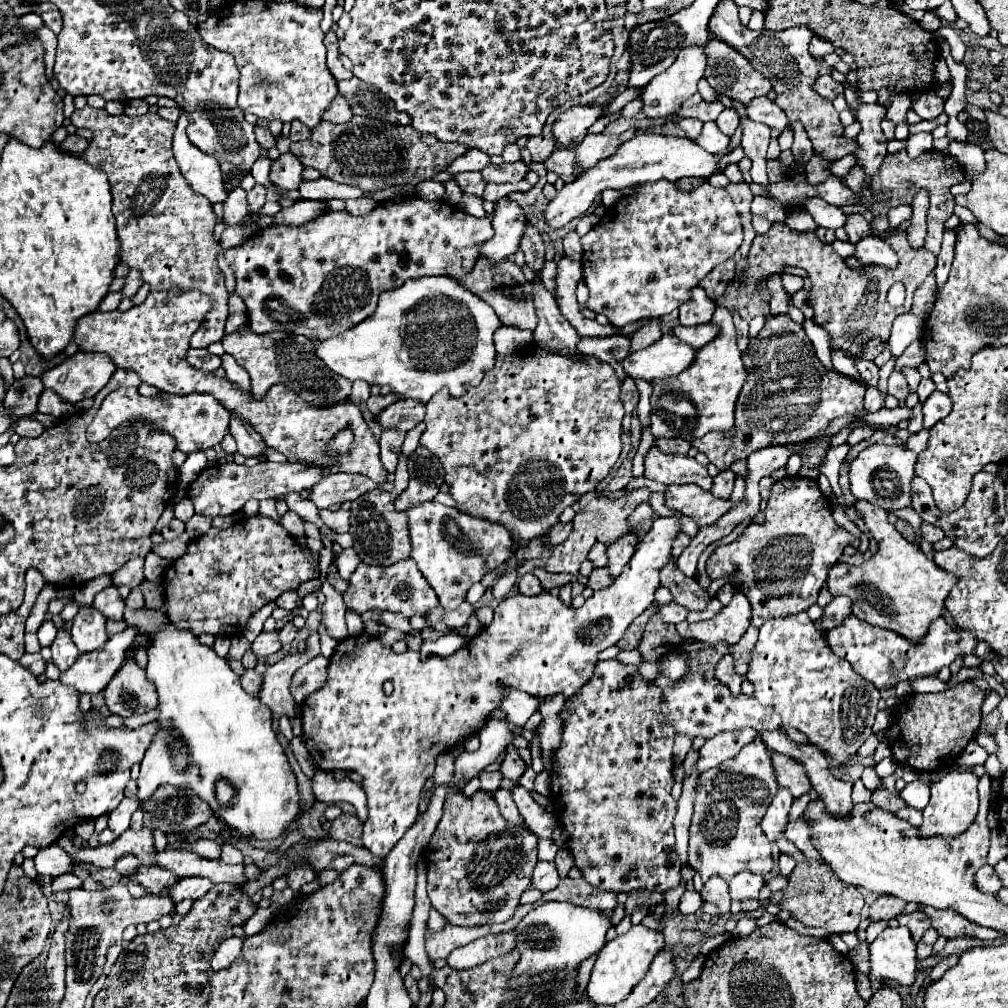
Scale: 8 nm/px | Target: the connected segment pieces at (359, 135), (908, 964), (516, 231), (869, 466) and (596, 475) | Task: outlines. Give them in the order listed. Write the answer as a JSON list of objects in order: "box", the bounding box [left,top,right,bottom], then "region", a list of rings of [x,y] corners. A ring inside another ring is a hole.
[{"box":[291,116,467,192],"region":[[[353,116],[345,124],[319,122],[319,126],[311,128],[307,140],[291,142],[291,154],[295,154],[303,166],[319,170],[323,178],[369,192],[403,184],[417,186],[447,170],[447,166],[467,150],[467,146],[457,142],[445,144],[427,134],[423,136],[413,126],[397,126],[367,116]]]},{"box":[869,928,917,990],"region":[[[885,928],[873,944],[869,944],[871,954],[871,988],[877,990],[883,980],[893,980],[903,986],[911,986],[917,976],[917,954],[915,940],[909,930]]]},{"box":[481,198,527,262],"region":[[[501,198],[495,204],[493,228],[495,236],[483,244],[481,256],[487,256],[491,262],[501,262],[519,250],[519,242],[527,228],[527,214],[515,200]]]},{"box":[849,446,917,512],"region":[[[869,446],[851,462],[849,482],[851,494],[855,500],[867,500],[887,512],[911,506],[911,480],[913,480],[913,466],[917,462],[917,454],[905,450],[901,446]]]},{"box":[419,346,625,540],"region":[[[535,346],[531,358],[523,356],[523,354],[497,356],[495,368],[491,368],[485,374],[481,384],[479,386],[469,386],[465,390],[465,394],[459,396],[459,398],[449,396],[447,390],[439,390],[427,402],[427,414],[425,414],[427,430],[423,432],[419,444],[425,446],[429,452],[433,452],[441,460],[445,472],[447,472],[445,480],[451,486],[451,496],[457,500],[459,510],[463,510],[463,512],[467,512],[467,514],[471,514],[475,518],[483,518],[483,520],[491,520],[491,522],[503,524],[513,534],[513,538],[519,536],[521,540],[533,540],[533,538],[539,538],[543,534],[547,534],[549,528],[559,522],[559,514],[567,506],[577,502],[585,492],[593,490],[609,474],[609,470],[617,462],[619,452],[621,452],[621,422],[623,422],[623,414],[625,414],[621,398],[619,398],[619,392],[621,392],[621,382],[617,380],[615,370],[609,364],[605,364],[605,362],[593,358],[593,356],[587,356],[585,360],[577,362],[577,360],[567,358],[567,356],[553,354],[549,350],[543,350],[543,348]]]}]

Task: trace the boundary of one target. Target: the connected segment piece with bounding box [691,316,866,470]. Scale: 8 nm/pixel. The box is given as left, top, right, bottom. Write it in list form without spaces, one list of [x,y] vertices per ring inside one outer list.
[[[775,316],[769,318],[763,334],[769,334],[767,340],[753,338],[747,352],[743,352],[743,362],[747,366],[747,382],[739,394],[737,410],[735,410],[735,430],[731,434],[719,434],[711,432],[703,438],[695,438],[691,446],[695,446],[699,452],[703,452],[719,470],[727,470],[737,458],[747,460],[751,452],[767,446],[779,446],[779,444],[799,444],[807,442],[815,436],[819,436],[833,418],[859,412],[863,408],[866,386],[843,375],[835,370],[825,370],[819,358],[815,356],[813,344],[807,338],[803,326],[795,324],[789,316]]]

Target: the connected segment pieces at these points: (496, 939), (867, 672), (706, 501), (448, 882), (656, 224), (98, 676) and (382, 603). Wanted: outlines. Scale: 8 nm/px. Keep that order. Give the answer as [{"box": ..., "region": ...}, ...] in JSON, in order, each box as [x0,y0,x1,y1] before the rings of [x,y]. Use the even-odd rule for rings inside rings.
[{"box":[447,932,517,970],"region":[[[505,932],[505,934],[495,934],[495,936],[485,936],[481,940],[475,940],[467,946],[455,948],[447,956],[447,964],[455,970],[467,970],[473,966],[479,966],[495,956],[507,954],[515,948],[517,934],[515,932]]]},{"box":[827,616,977,690],"region":[[[855,616],[845,618],[845,622],[839,628],[833,628],[827,634],[827,642],[839,658],[849,660],[853,670],[861,674],[865,680],[873,682],[879,690],[889,690],[903,680],[937,674],[943,666],[951,666],[955,658],[975,654],[977,646],[977,638],[969,630],[955,630],[945,622],[945,618],[937,618],[929,626],[929,634],[925,642],[921,642],[921,646],[913,646],[905,638],[899,638],[899,634],[871,626]]]},{"box":[665,486,731,528],"region":[[[667,486],[665,506],[693,518],[701,528],[713,526],[723,514],[731,510],[731,500],[719,500],[711,492],[699,490],[697,486]]]},{"box":[423,790,539,926],"region":[[[449,790],[445,796],[443,818],[437,824],[431,842],[427,844],[423,858],[427,862],[427,894],[433,908],[455,926],[481,926],[481,924],[499,924],[513,918],[519,898],[525,890],[531,888],[531,876],[537,864],[537,842],[539,838],[531,834],[525,826],[509,824],[493,798],[493,794],[479,790],[471,798],[463,792]]]},{"box":[581,180,743,328],"region":[[[659,180],[635,186],[635,192],[621,198],[595,228],[581,236],[583,244],[583,278],[589,288],[585,306],[605,314],[615,328],[637,320],[651,320],[669,314],[691,298],[691,290],[721,262],[735,256],[743,242],[741,218],[725,188],[715,188],[707,181],[689,192],[679,192],[677,182]]]},{"box":[61,626,139,694],"region":[[[127,626],[123,632],[111,636],[105,646],[91,654],[81,654],[79,662],[71,670],[61,672],[61,682],[73,686],[79,694],[97,694],[107,688],[111,678],[121,670],[133,648],[133,638],[139,634],[135,626]]]},{"box":[345,560,439,618],"region":[[[403,560],[403,562],[397,562],[395,566],[389,566],[389,568],[361,564],[349,580],[349,588],[345,592],[345,604],[359,614],[373,610],[373,608],[379,608],[379,610],[397,612],[397,614],[403,614],[409,618],[417,612],[433,610],[435,606],[439,606],[439,598],[435,598],[435,592],[431,590],[429,582],[423,578],[423,574],[415,566],[415,562]]]}]

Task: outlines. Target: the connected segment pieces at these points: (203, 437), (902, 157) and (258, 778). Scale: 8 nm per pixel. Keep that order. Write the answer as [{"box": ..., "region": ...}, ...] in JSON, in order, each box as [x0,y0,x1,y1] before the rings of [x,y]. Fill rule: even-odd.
[{"box":[87,388,231,454],"region":[[[119,388],[103,400],[97,416],[87,428],[87,440],[93,444],[101,442],[123,420],[131,420],[137,416],[143,416],[155,428],[171,434],[177,440],[177,448],[185,454],[193,450],[207,450],[207,448],[217,446],[229,434],[229,420],[231,420],[231,414],[223,410],[223,406],[219,406],[215,398],[211,398],[209,394],[189,394],[183,398],[175,398],[173,394],[171,396],[161,394],[159,398],[145,398],[137,392],[137,388]]]},{"box":[871,150,965,256],"region":[[[899,150],[895,154],[887,154],[883,160],[883,166],[879,174],[875,176],[875,182],[871,182],[873,190],[873,200],[871,200],[871,214],[887,214],[891,208],[899,204],[911,204],[913,196],[917,190],[927,190],[929,192],[929,234],[925,238],[925,248],[931,250],[935,256],[939,254],[941,242],[943,242],[943,224],[953,216],[953,194],[949,192],[953,184],[961,184],[965,180],[963,166],[949,154],[945,152],[925,152],[917,156],[915,160],[907,156],[905,150]]]},{"box":[137,624,301,838],"region":[[[173,624],[165,626],[161,632],[151,634],[147,654],[147,678],[155,684],[159,694],[161,714],[157,722],[161,728],[141,762],[141,772],[137,778],[137,800],[149,800],[153,792],[165,784],[189,786],[199,794],[199,798],[209,802],[215,816],[221,818],[229,828],[237,830],[241,838],[279,838],[301,816],[301,796],[295,774],[271,728],[271,710],[257,696],[247,694],[241,688],[241,678],[229,668],[227,658],[221,658],[213,652],[213,648],[203,646],[189,630],[177,630]],[[173,742],[183,742],[183,746],[189,750],[187,764],[183,768],[179,768],[173,760]],[[219,780],[227,780],[235,790],[233,802],[229,802],[229,806],[221,806],[215,798],[215,784]]]}]

